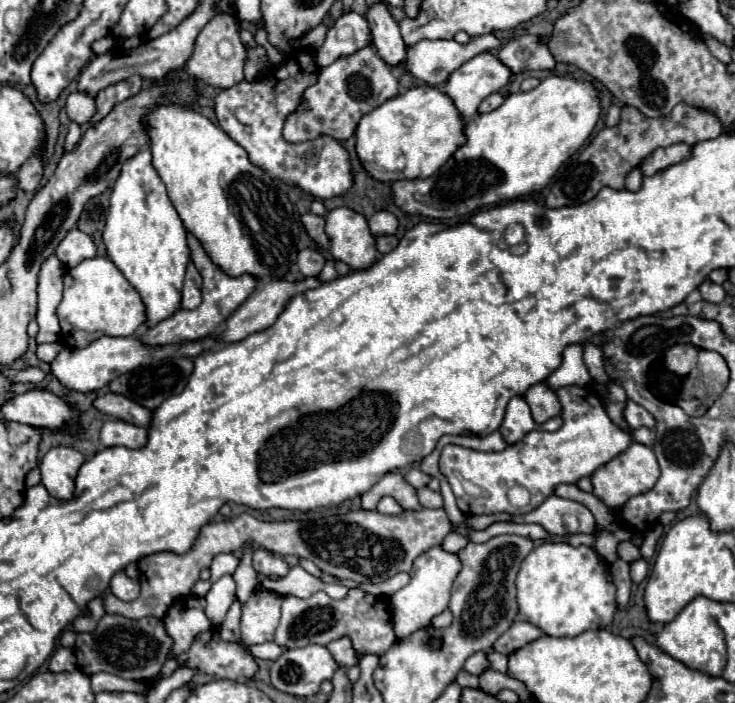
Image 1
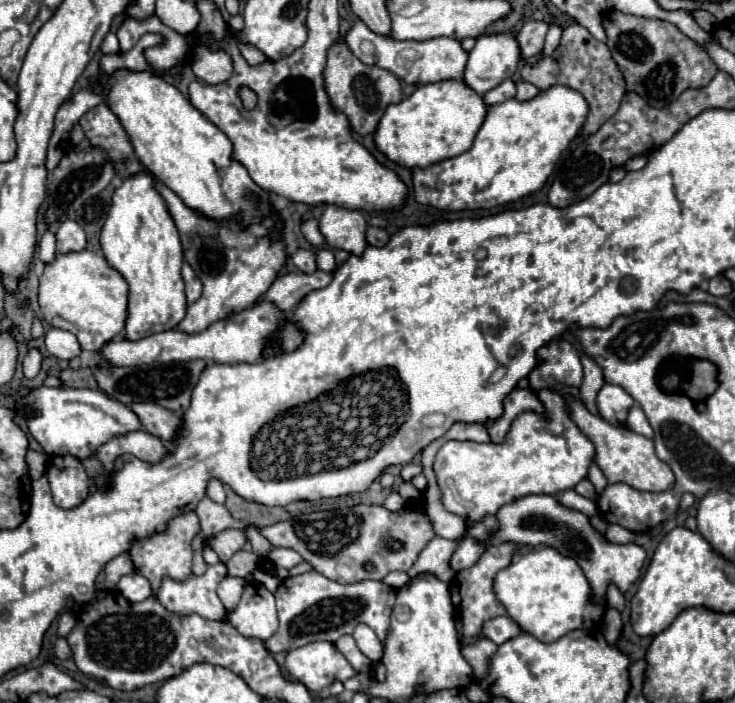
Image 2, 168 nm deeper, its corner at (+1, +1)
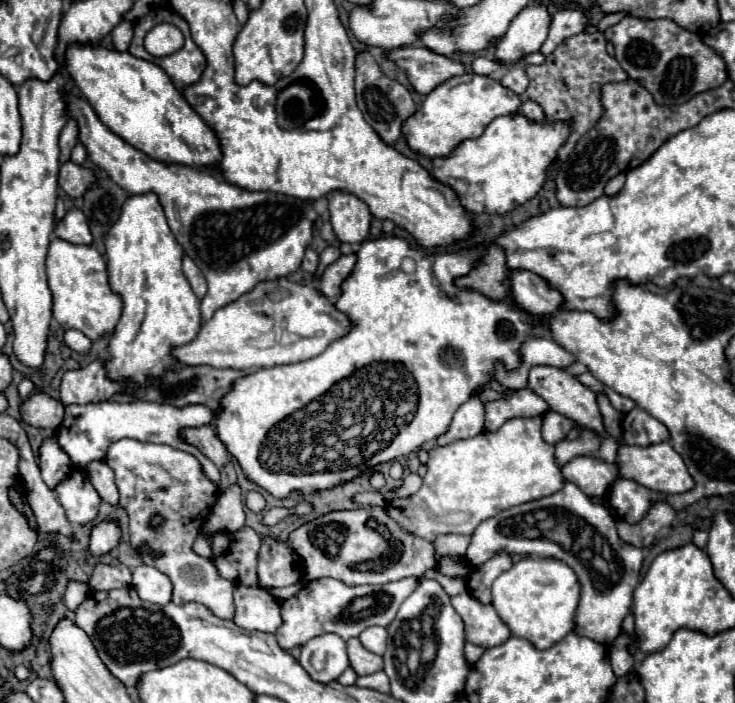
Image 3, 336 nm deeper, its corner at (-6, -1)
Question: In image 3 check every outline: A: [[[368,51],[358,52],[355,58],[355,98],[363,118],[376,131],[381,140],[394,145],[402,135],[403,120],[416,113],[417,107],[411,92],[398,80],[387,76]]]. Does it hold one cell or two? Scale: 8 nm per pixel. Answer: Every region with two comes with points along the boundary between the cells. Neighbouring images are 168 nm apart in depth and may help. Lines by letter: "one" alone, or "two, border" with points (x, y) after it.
A: one

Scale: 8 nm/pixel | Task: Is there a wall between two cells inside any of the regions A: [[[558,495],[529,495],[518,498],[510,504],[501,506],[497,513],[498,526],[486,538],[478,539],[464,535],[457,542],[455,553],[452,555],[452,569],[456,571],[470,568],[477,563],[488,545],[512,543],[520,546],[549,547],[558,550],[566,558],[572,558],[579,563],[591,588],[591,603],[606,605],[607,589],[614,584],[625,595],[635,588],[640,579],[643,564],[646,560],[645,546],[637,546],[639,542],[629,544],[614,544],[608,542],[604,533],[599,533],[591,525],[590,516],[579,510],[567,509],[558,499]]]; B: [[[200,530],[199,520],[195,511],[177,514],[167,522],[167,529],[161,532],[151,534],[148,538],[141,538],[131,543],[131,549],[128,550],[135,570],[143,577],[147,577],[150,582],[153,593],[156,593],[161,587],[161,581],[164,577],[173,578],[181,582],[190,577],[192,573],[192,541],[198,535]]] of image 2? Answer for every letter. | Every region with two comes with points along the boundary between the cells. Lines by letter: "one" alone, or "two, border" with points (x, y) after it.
A: one
B: one

